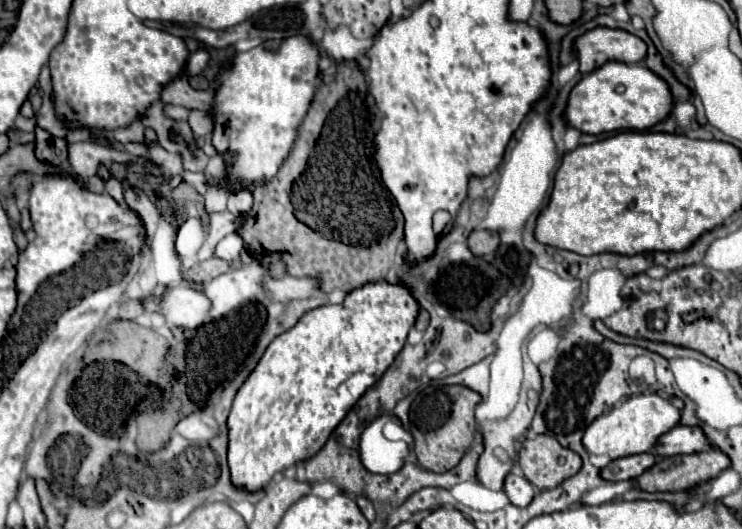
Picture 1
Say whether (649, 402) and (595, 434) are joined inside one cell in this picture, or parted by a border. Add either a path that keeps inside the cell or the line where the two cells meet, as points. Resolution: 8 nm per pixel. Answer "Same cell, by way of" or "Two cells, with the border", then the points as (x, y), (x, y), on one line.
Same cell, by way of (639, 402)

